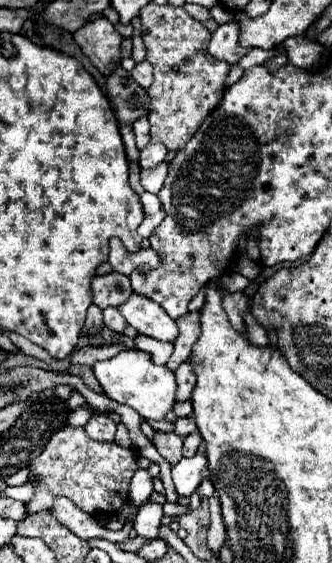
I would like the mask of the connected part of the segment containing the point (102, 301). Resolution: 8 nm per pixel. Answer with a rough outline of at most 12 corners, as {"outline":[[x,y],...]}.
{"outline":[[112,271],[92,279],[94,303],[118,307],[128,297],[130,279]]}

